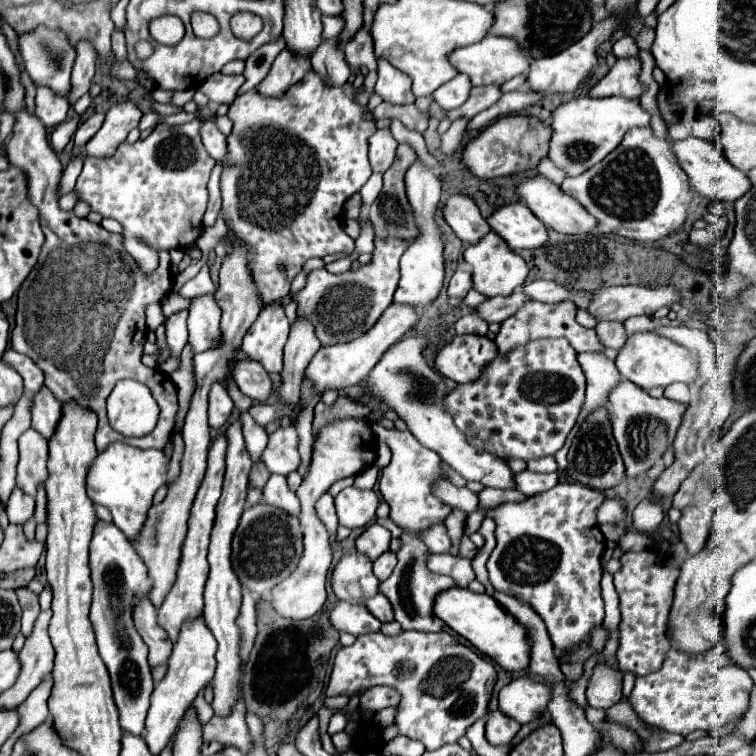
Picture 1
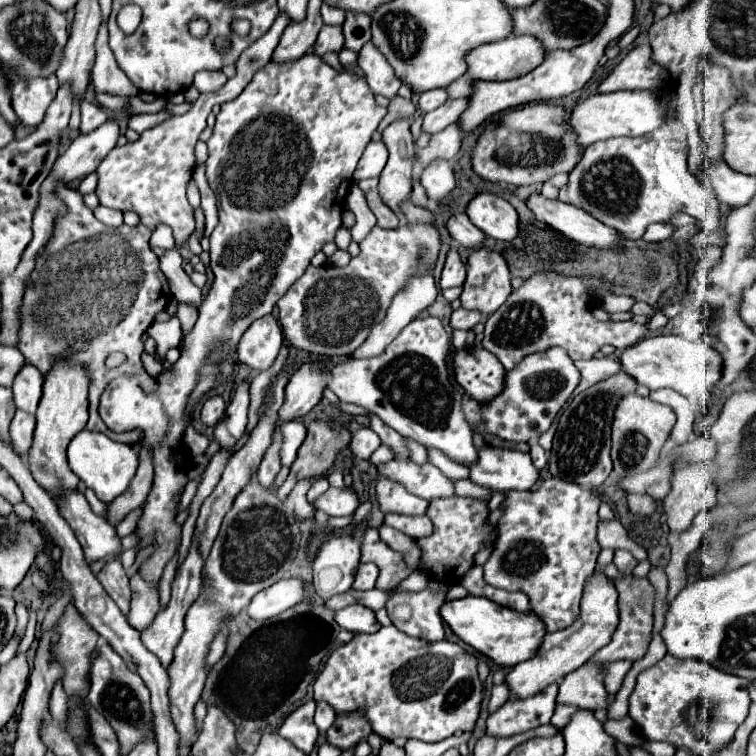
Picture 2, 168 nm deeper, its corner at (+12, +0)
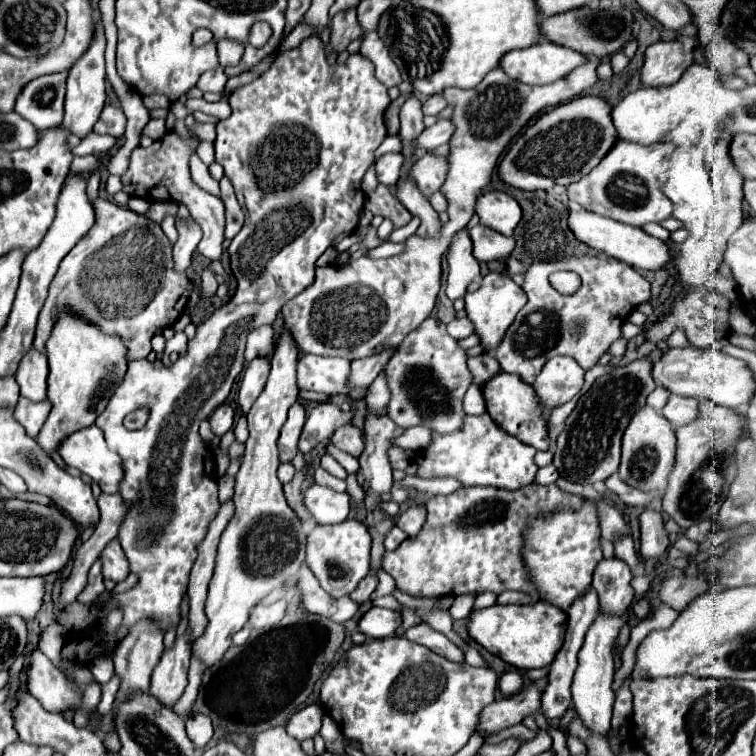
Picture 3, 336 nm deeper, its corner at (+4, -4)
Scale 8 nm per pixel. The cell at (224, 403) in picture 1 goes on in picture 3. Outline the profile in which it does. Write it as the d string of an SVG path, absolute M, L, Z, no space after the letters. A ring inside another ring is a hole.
M222 404L212 412L210 426L216 436L224 436L234 426L234 410L228 404Z

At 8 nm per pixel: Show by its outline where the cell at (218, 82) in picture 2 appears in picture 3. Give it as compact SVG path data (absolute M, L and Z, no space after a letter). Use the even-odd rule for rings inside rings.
M218 66L216 70L208 70L208 72L204 72L202 76L200 76L200 80L198 80L198 88L202 90L202 92L222 92L224 90L224 86L226 86L226 74L224 74L224 68L222 66Z

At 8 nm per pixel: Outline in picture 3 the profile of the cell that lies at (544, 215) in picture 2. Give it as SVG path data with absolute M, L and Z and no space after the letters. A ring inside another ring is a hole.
M588 210L570 212L568 222L570 222L570 228L572 228L572 232L576 234L578 240L582 240L588 246L592 246L594 250L606 252L608 256L612 256L616 260L622 260L622 262L626 262L626 264L630 264L634 268L640 268L640 270L674 268L674 258L672 258L666 242L648 236L642 228L636 228L636 226L630 226L630 224L622 224L622 222L612 220L612 218L588 212Z

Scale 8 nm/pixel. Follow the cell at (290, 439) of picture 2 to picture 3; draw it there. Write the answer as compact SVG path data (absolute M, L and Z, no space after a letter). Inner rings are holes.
M320 402L308 416L298 448L302 454L308 454L316 444L330 440L332 434L346 424L352 424L354 414L352 412L342 412L336 404L332 402Z

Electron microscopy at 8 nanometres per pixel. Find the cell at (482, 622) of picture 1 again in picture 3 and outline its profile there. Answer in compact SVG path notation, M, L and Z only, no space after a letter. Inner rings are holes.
M544 600L530 602L524 606L494 604L490 608L474 610L470 614L468 632L490 654L500 656L504 662L516 668L532 670L532 668L544 668L552 664L556 652L562 648L566 622L568 622L566 612Z

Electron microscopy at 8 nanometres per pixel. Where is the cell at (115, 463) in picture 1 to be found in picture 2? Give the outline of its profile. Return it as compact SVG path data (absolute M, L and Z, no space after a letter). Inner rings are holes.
M82 430L78 432L70 446L68 446L68 464L70 470L86 484L86 488L92 488L94 494L104 502L110 504L114 498L124 494L136 476L138 470L138 452L136 448L128 444L120 444L110 440L106 434Z

